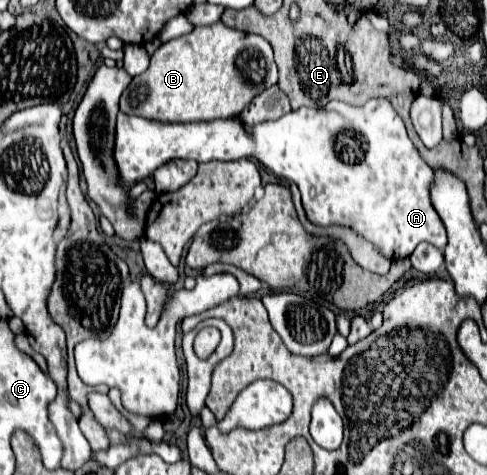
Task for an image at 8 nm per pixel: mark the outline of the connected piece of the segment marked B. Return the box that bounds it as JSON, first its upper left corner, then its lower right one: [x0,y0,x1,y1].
[119,23,277,123]

